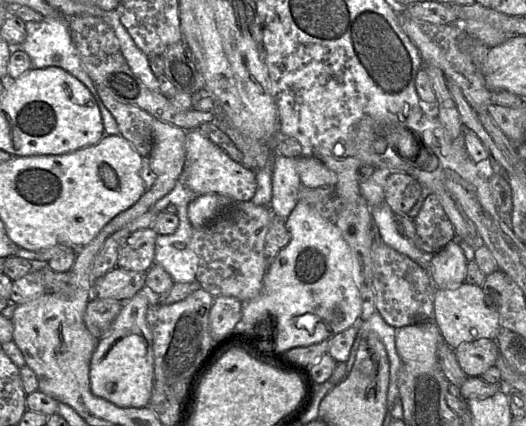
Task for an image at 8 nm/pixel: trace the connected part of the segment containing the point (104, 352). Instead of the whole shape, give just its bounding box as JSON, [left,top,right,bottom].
[91,289,154,408]

